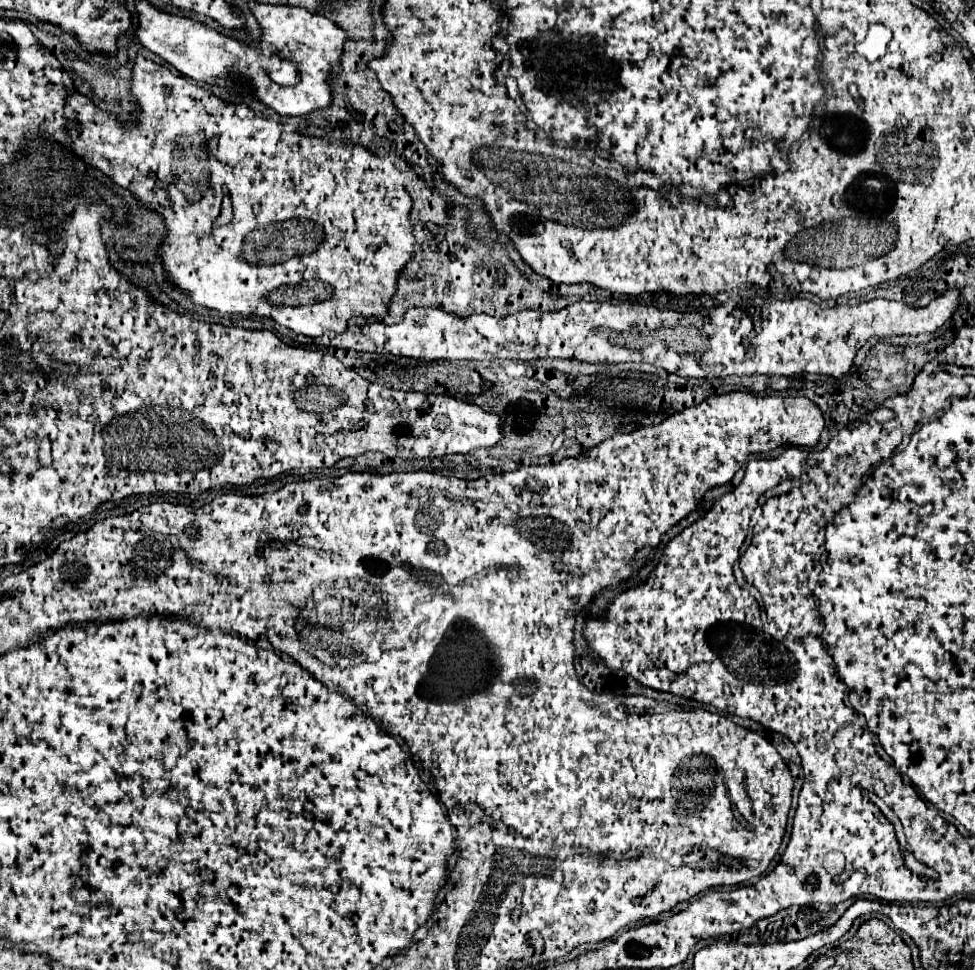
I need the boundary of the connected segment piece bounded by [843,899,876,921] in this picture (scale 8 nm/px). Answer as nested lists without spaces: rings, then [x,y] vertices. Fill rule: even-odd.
[[[858,899],[843,915],[845,915],[845,919],[853,919],[853,921],[855,921],[858,917],[864,916],[869,912],[871,907],[876,907],[876,902],[868,901],[867,899]]]

